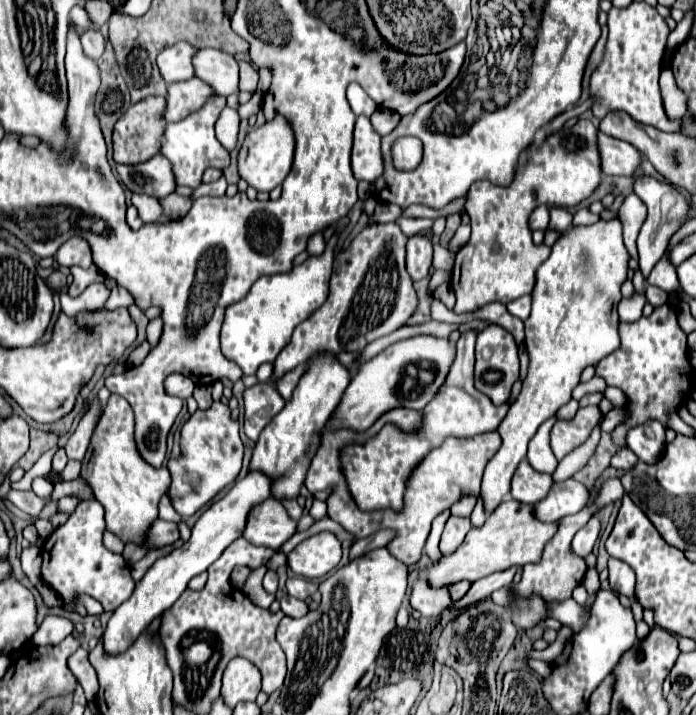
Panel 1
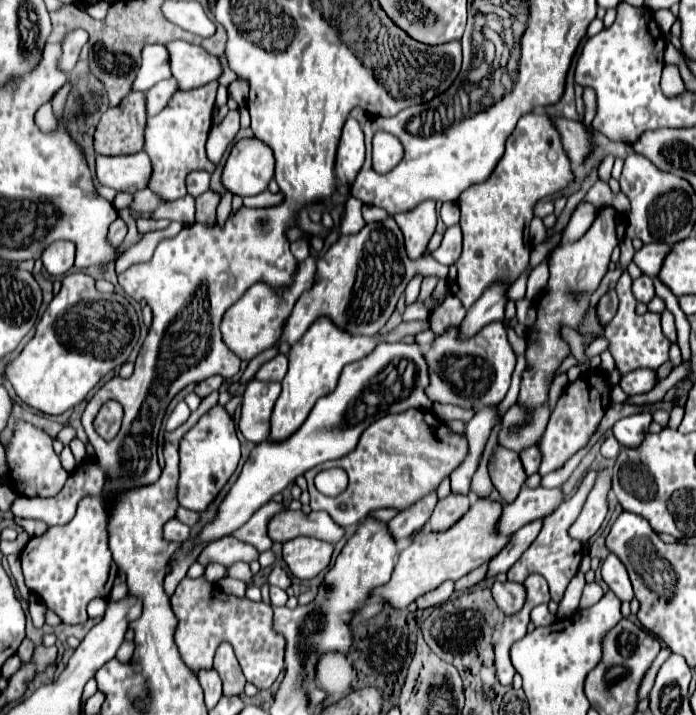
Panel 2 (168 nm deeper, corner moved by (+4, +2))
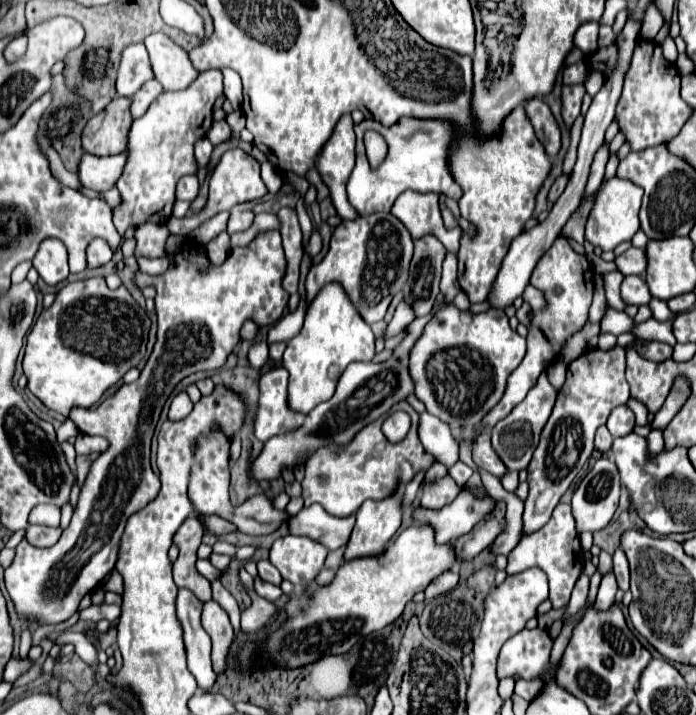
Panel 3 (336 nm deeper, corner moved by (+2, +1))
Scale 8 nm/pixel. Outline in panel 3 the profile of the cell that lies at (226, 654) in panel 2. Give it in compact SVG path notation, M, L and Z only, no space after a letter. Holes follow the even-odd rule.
M207 601L203 605L201 623L213 643L213 653L211 653L213 669L217 675L221 675L227 671L231 643L233 643L233 627L229 623L229 615L219 607L219 603Z

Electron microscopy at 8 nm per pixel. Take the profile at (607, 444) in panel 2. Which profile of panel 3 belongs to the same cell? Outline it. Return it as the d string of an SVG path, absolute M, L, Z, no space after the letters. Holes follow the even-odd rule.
M605 427L597 429L597 435L595 435L595 449L597 449L599 453L607 453L607 451L611 449L611 445L613 445L611 433L609 433Z

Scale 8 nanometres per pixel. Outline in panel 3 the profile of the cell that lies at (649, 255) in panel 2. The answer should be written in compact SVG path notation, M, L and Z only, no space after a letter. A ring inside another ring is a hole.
M631 247L621 257L617 257L615 263L617 263L617 267L623 275L645 275L645 271L647 271L647 253L645 253L645 249Z

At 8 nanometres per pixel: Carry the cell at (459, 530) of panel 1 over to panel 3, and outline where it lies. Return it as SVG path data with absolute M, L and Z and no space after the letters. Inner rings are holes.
M443 477L443 481L437 481L435 485L429 485L421 491L423 493L421 505L431 511L443 509L459 495L459 491L461 491L461 487L451 477Z

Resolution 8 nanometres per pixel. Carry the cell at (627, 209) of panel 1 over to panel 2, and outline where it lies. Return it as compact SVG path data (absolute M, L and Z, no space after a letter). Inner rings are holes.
M627 272L621 274L615 290L619 296L619 310L617 310L615 318L605 326L605 338L609 340L609 352L613 354L617 368L621 370L621 374L627 374L635 368L655 368L657 370L663 362L669 360L669 346L671 346L671 342L661 332L661 316L651 314L651 312L647 312L643 316L635 314L637 302L633 300L631 278Z

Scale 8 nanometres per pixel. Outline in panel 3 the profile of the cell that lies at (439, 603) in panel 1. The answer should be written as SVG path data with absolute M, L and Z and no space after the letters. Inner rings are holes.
M447 571L443 575L439 575L427 589L425 589L425 599L435 599L447 591L451 591L459 581L459 573L457 571Z

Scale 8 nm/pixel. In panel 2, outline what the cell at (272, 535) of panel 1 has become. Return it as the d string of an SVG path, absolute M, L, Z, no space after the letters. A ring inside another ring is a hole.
M285 510L271 518L269 522L269 538L273 542L287 542L295 536L311 536L331 544L337 544L345 530L333 522L327 512L301 512L301 510Z

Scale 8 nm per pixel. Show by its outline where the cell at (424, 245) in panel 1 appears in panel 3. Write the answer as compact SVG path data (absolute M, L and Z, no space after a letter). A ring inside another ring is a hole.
M405 191L397 197L391 213L407 227L413 239L435 235L448 252L458 255L462 229L460 226L452 230L443 227L439 213L439 195Z

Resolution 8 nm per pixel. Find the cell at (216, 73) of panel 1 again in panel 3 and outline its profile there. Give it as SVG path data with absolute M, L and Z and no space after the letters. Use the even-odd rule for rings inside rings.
M153 33L145 39L145 43L155 69L155 79L159 79L165 91L187 89L187 85L199 77L199 71L193 67L189 53L171 41L165 33Z

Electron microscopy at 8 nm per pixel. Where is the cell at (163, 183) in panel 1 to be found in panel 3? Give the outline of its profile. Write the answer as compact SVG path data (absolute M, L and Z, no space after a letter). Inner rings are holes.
M85 153L83 161L79 163L79 179L85 189L109 191L123 175L125 165L127 165L127 153L113 157L95 157L91 153Z

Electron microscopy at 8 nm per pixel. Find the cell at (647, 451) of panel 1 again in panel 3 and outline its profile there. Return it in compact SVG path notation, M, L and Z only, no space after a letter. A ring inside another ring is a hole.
M621 405L619 409L615 409L615 413L611 413L609 421L607 421L607 429L613 437L625 437L635 429L635 415L629 407Z

